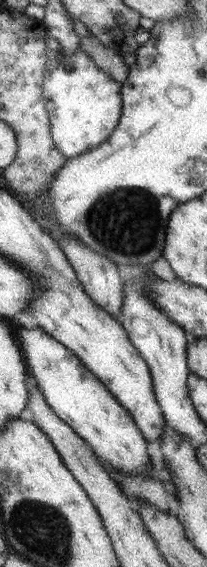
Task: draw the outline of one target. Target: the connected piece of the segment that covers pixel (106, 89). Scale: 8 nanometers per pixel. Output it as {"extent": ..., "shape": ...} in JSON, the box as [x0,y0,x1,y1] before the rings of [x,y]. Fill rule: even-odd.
{"extent":[43,47,124,159],"shape":[[[80,47],[77,52],[61,52],[72,67],[66,68],[58,59],[52,60],[44,71],[43,100],[49,112],[51,137],[67,159],[89,152],[108,141],[121,118],[124,104],[121,83],[99,67]]]}

